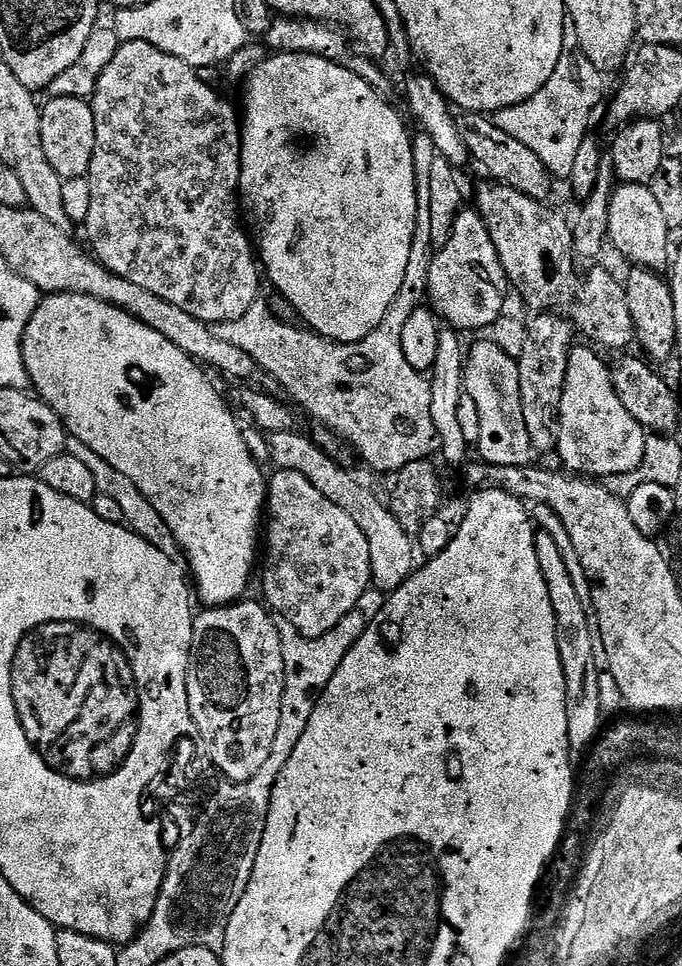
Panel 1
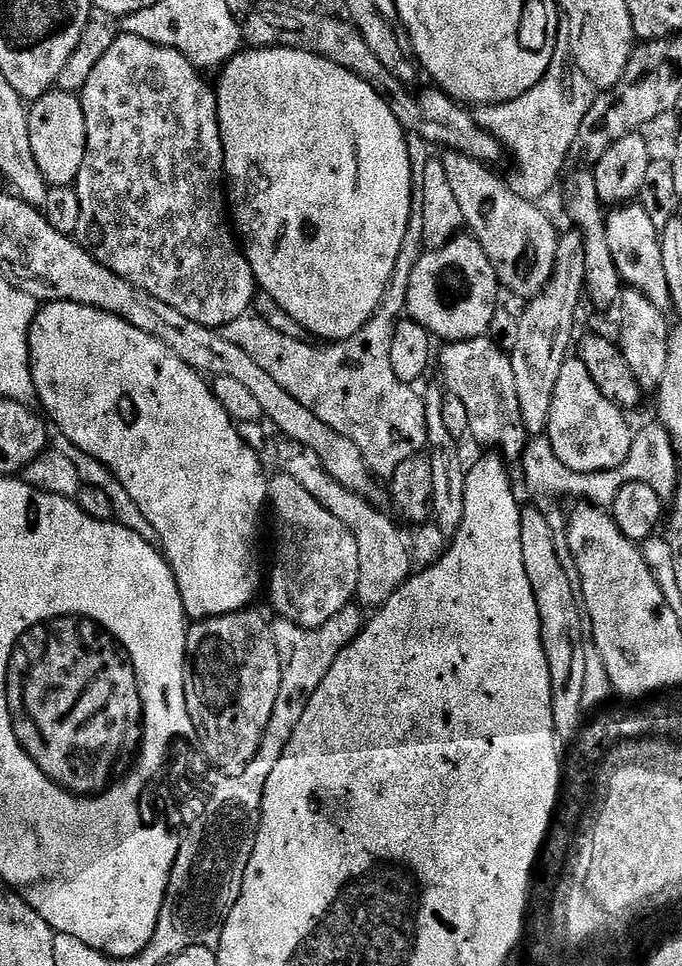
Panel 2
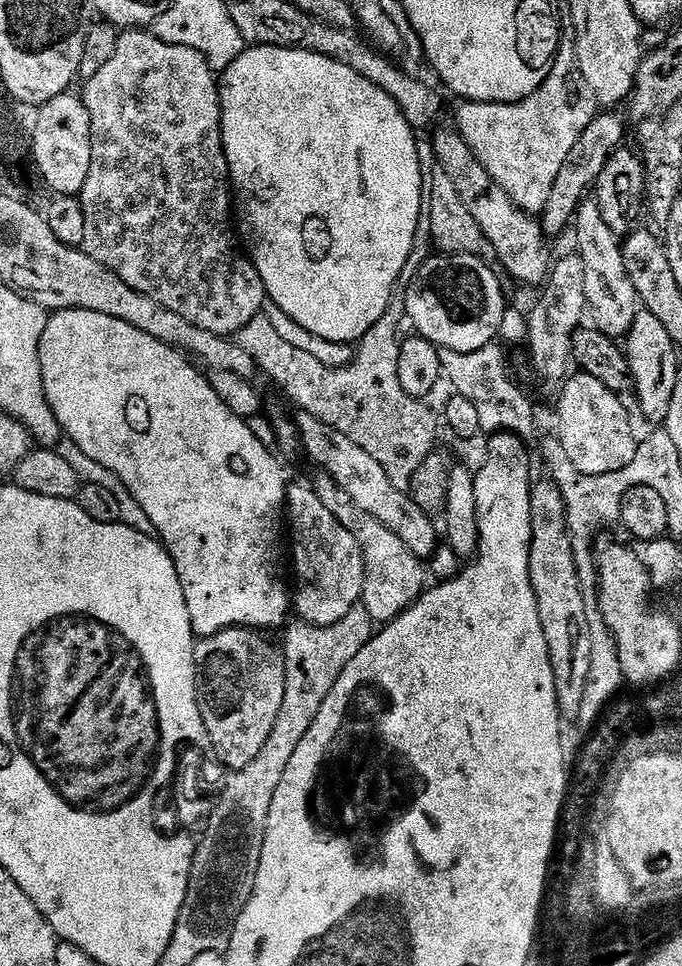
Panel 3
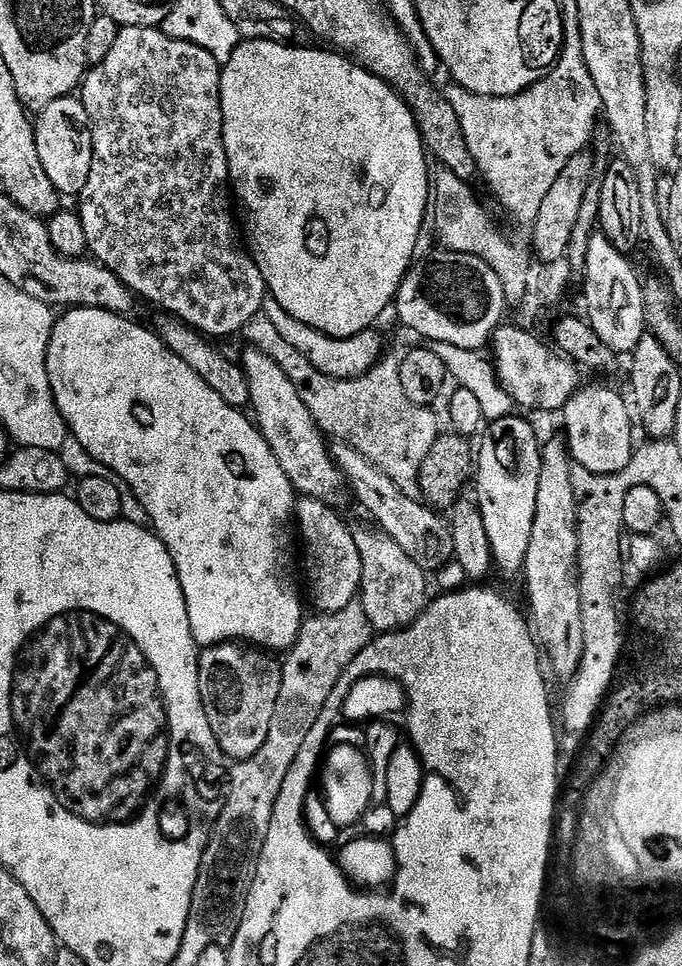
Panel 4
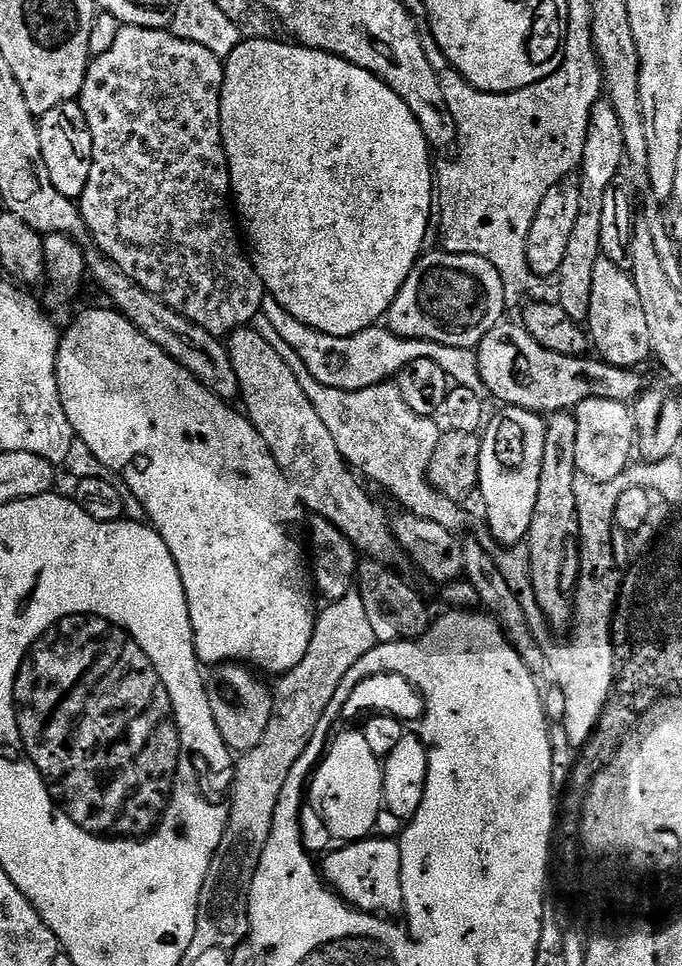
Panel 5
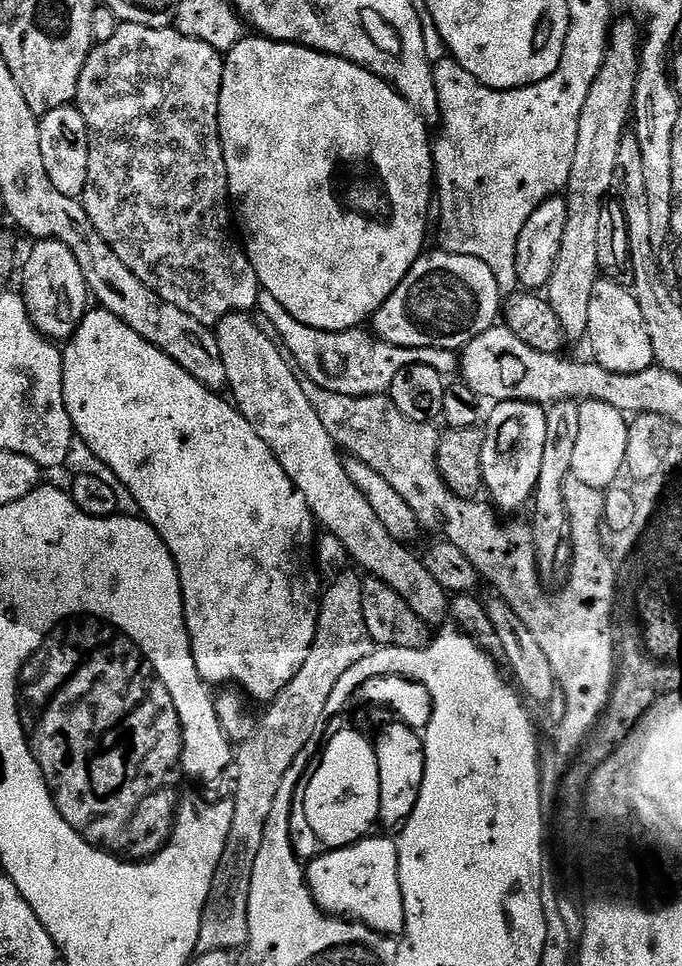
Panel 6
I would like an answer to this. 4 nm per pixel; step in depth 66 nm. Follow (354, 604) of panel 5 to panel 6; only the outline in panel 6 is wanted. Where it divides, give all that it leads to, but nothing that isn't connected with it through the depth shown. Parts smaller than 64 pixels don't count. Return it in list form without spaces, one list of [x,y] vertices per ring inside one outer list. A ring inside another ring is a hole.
[[[346,570],[329,584],[330,588],[320,600],[316,637],[310,646],[310,654],[306,654],[306,662],[302,662],[302,670],[298,670],[298,674],[290,678],[290,686],[280,691],[265,707],[268,709],[259,717],[256,732],[236,749],[239,789],[229,842],[262,842],[266,834],[266,818],[270,818],[278,786],[282,786],[286,774],[292,769],[294,758],[298,758],[306,742],[310,742],[326,711],[326,702],[330,694],[334,694],[334,686],[338,686],[338,678],[342,678],[350,666],[358,666],[358,662],[374,650],[374,641],[362,611],[364,583],[361,575]]]

